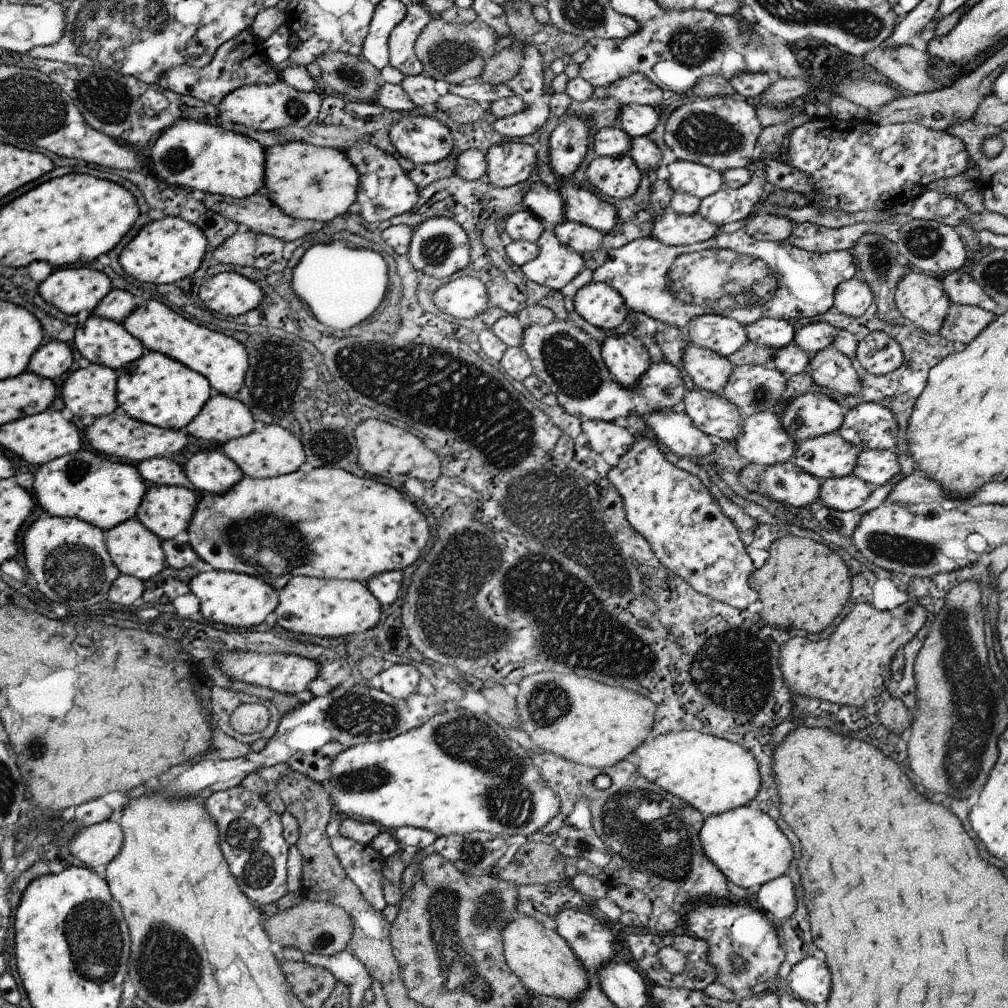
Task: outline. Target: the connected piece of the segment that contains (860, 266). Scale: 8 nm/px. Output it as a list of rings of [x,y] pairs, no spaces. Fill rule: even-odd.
[[[878,233],[863,234],[858,242],[850,250],[855,258],[858,275],[870,287],[874,297],[874,309],[872,312],[883,321],[890,324],[902,325],[905,323],[904,318],[898,312],[895,305],[895,290],[900,279],[907,274],[910,268],[903,267],[896,260],[899,254],[895,243]]]

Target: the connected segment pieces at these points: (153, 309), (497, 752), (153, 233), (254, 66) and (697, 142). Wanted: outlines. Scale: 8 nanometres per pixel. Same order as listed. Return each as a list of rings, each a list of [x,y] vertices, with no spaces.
[[[156,300],[139,301],[133,313],[124,318],[121,324],[132,336],[141,340],[148,350],[172,357],[172,360],[180,361],[207,377],[214,393],[232,396],[242,388],[248,370],[248,354],[244,346],[234,338],[194,324],[192,320],[186,320],[178,312]]]
[[[468,709],[446,711],[429,719],[418,728],[409,730],[407,733],[395,736],[393,739],[378,741],[377,743],[360,743],[355,747],[342,751],[329,767],[328,782],[333,786],[331,799],[338,806],[340,812],[344,812],[350,818],[372,821],[379,825],[382,830],[394,832],[403,826],[418,827],[436,834],[436,836],[450,834],[466,834],[474,831],[486,831],[494,836],[512,836],[522,834],[528,836],[538,832],[542,826],[546,826],[561,809],[560,797],[540,774],[539,768],[531,761],[527,750],[506,735],[504,728],[496,724],[492,717],[487,714],[475,713]]]
[[[166,216],[144,225],[119,255],[124,272],[136,280],[154,284],[177,284],[194,274],[206,256],[208,241],[198,226],[180,217]]]
[[[250,26],[220,46],[218,53],[206,67],[196,68],[186,63],[172,67],[160,78],[158,84],[182,96],[193,96],[217,107],[228,94],[237,88],[256,83],[271,85],[280,79],[279,71],[275,70],[264,50],[264,42],[257,38]]]
[[[736,96],[697,98],[673,110],[664,126],[664,142],[667,148],[674,152],[674,156],[681,161],[700,163],[718,171],[726,172],[730,169],[744,168],[754,160],[759,150],[757,138],[762,127],[756,117],[755,103]]]

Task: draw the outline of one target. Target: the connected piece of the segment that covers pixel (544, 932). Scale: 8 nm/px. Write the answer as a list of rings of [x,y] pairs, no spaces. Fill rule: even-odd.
[[[516,913],[505,924],[501,935],[505,961],[532,995],[553,996],[572,1003],[589,987],[590,975],[556,930],[547,929],[535,918]]]

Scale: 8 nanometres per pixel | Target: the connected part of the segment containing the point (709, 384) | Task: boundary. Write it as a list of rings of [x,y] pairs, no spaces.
[[[690,342],[682,358],[695,387],[722,394],[734,368],[726,357]]]

